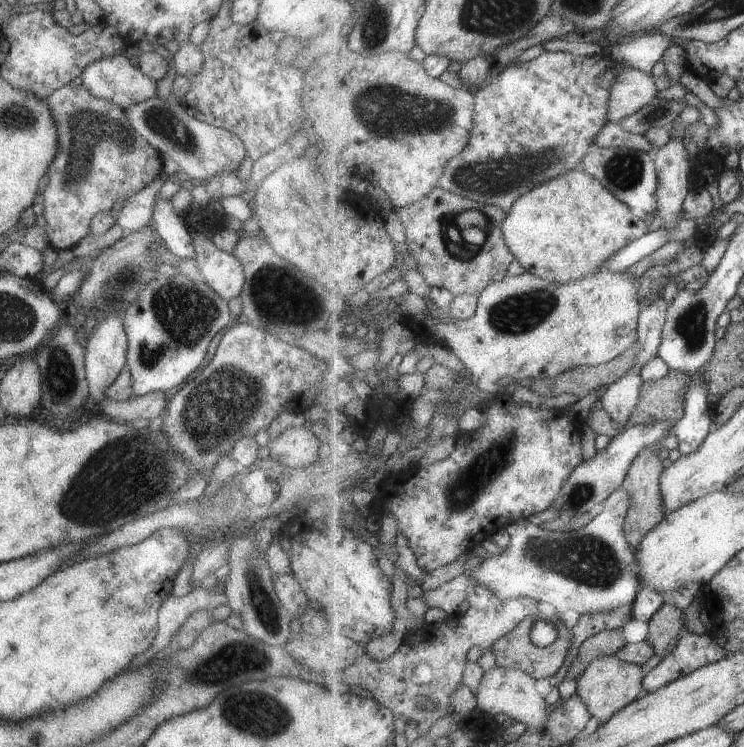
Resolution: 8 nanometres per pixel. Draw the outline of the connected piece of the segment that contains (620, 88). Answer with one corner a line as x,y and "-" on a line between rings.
625,68
625,72
617,78
617,84
613,86
613,102
609,102
609,118
611,123
619,123
625,117
635,114
649,106
649,102
657,100
657,93
661,91
657,77
646,74
638,69

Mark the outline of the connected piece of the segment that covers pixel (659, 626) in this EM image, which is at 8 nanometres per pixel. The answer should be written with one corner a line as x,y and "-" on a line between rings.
668,601
648,624
649,633
645,640
653,646
656,655
664,659
679,644
681,634
687,628
687,619
683,610

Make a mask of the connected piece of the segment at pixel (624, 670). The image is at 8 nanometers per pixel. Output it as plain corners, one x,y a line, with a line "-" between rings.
616,654
597,658
577,681
577,693
587,704
592,716
601,723
609,722
619,710
641,698
644,692
644,678
641,666
633,662
623,662

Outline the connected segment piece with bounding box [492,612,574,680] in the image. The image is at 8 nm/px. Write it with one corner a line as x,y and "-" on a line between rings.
540,612
531,614
531,616
523,620
517,628
514,628
508,635
505,635
501,640
497,640
497,642
493,644
492,651
497,657
498,666
507,670
521,670
534,677
535,680
555,676
555,674
561,670
561,666
563,666
563,662
565,662
565,658
567,658
569,654
570,640
574,630
567,628
567,626
557,618
556,612
553,618
556,621
557,628
559,628
559,638
557,638
551,646
537,646
537,644
531,640
531,630
533,630
533,624
535,624
537,620
541,620
542,617
543,614

